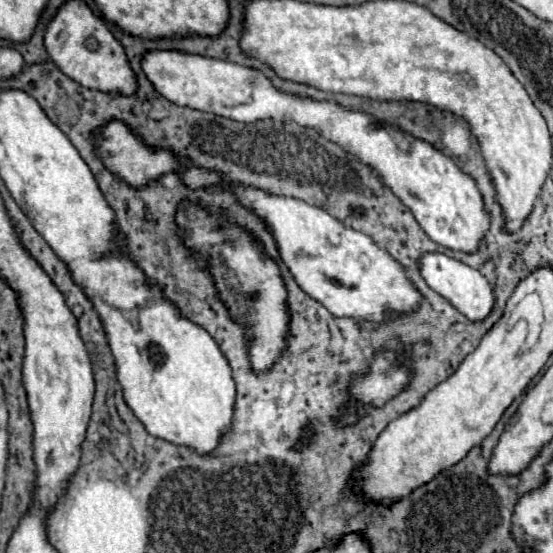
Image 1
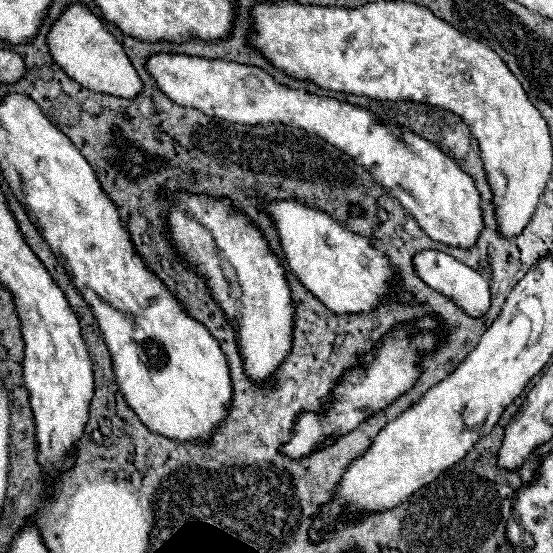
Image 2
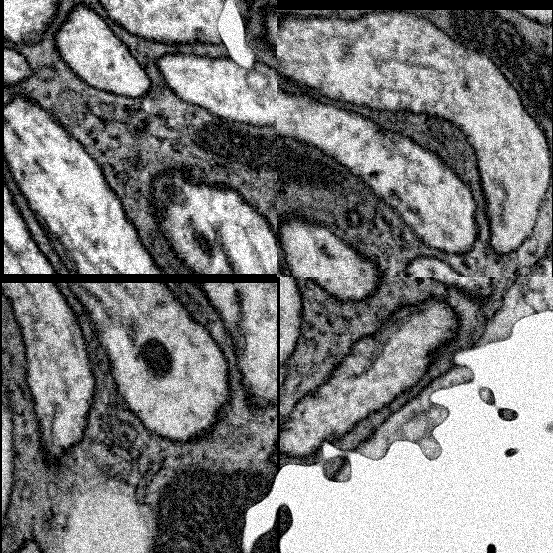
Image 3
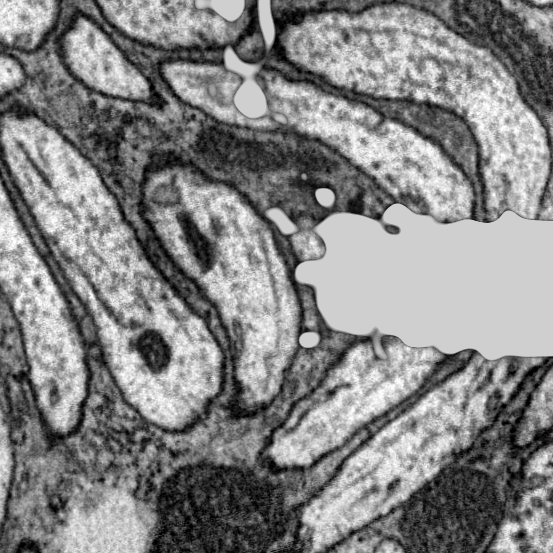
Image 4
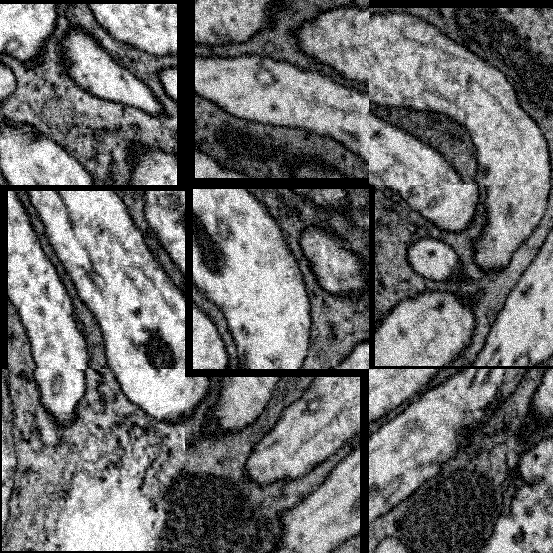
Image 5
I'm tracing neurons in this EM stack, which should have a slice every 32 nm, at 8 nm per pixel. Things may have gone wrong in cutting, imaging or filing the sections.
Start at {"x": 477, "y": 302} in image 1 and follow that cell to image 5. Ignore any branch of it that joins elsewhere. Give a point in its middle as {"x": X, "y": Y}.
{"x": 432, "y": 259}

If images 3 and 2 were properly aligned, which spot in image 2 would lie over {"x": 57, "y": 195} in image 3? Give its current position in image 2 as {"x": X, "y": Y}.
{"x": 53, "y": 198}

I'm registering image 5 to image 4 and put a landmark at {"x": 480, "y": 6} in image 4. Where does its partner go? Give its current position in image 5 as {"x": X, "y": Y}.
{"x": 480, "y": 14}

